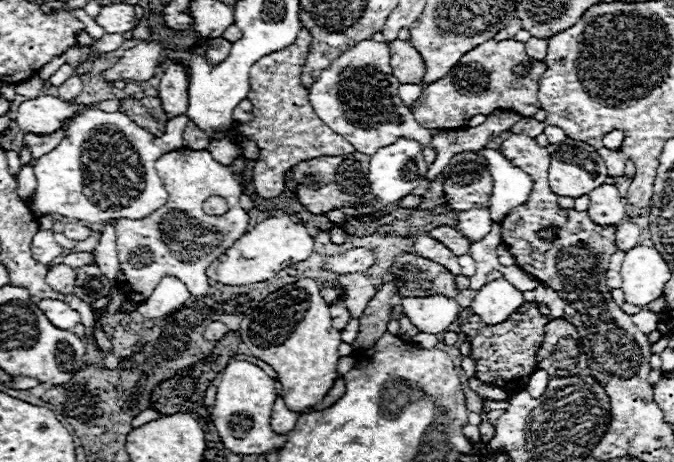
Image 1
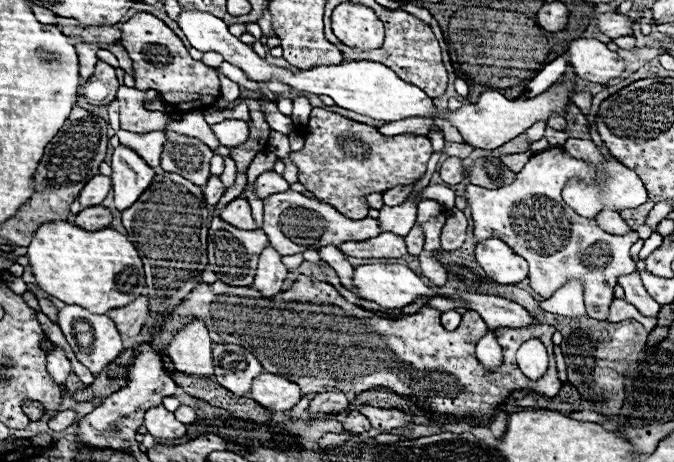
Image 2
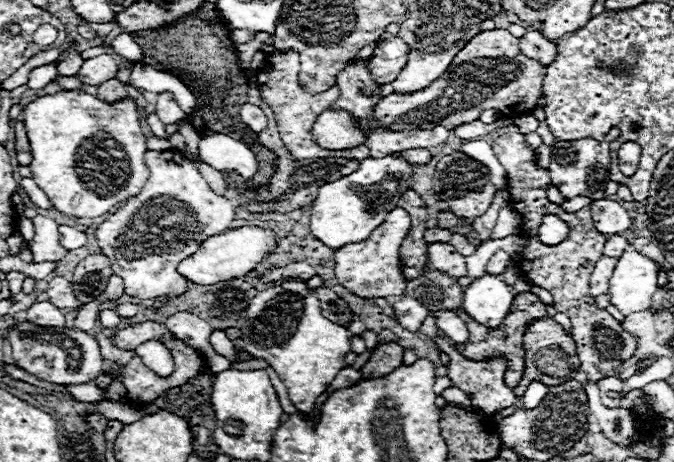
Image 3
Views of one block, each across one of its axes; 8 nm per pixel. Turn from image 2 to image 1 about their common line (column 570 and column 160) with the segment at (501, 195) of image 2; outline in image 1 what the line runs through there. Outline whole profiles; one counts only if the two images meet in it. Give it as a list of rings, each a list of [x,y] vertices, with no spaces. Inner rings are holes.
[[[174,150],[164,154],[156,162],[156,172],[162,178],[162,184],[168,192],[168,202],[142,220],[116,220],[116,244],[122,282],[122,294],[140,304],[150,298],[160,278],[172,274],[180,278],[192,296],[204,296],[210,288],[210,278],[206,276],[208,266],[228,250],[238,238],[250,230],[250,216],[240,208],[240,182],[234,178],[228,166],[222,166],[212,158],[208,150]],[[210,182],[212,184],[204,184]],[[210,196],[222,196],[228,200],[230,210],[224,216],[208,216],[202,210],[202,204]],[[198,244],[198,246],[192,246]]]

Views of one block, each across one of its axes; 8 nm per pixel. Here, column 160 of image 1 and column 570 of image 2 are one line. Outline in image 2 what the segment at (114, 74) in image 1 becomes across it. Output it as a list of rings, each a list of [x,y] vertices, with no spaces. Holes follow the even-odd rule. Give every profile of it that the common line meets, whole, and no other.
[[[594,38],[574,40],[568,48],[568,60],[578,78],[594,84],[608,84],[624,72],[624,60]]]

